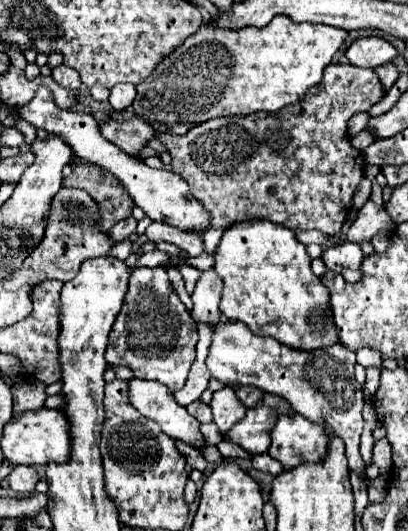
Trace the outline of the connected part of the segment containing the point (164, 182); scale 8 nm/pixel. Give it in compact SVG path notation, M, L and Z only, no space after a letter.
M39 85L35 97L27 105L19 107L17 111L19 111L21 119L29 121L37 129L45 129L51 135L57 135L63 141L67 141L67 145L73 149L73 153L77 157L113 173L119 179L119 183L127 189L127 193L135 201L135 205L139 205L145 211L145 215L151 217L153 221L169 223L169 225L179 227L179 229L199 229L199 231L203 231L203 229L209 227L209 213L189 193L187 183L183 183L183 179L177 173L167 171L167 169L151 169L141 159L127 155L125 151L115 147L111 141L103 139L103 133L101 133L99 124L93 115L63 111L63 109L55 107L55 101L51 99L49 87Z

